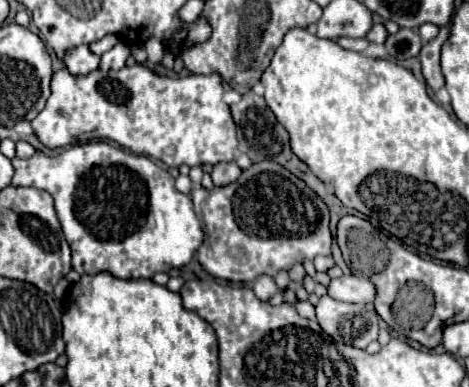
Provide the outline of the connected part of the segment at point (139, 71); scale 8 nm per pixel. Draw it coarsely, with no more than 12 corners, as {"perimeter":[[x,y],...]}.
{"perimeter":[[57,69],[49,147],[111,139],[169,167],[235,157],[219,73]]}

